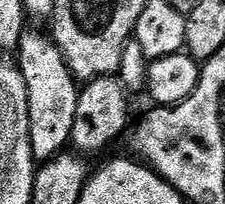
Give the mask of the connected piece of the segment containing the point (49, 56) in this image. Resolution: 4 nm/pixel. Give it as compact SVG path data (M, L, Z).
M32 28L25 29L20 38L19 54L18 69L28 93L32 156L40 164L51 162L69 145L71 129L74 128L75 108L78 107L78 82L69 73L64 57L47 33L39 34Z

